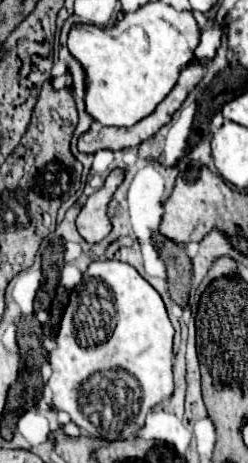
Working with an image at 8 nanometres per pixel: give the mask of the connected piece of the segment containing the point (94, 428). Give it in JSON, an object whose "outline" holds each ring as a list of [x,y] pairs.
{"outline":[[[118,260],[92,262],[84,274],[84,286],[74,288],[64,310],[56,336],[58,348],[48,356],[52,366],[48,386],[54,394],[54,406],[70,414],[72,422],[84,430],[88,438],[126,440],[136,436],[144,426],[146,414],[172,396],[172,336],[174,328],[160,294],[136,272],[136,268]]]}

